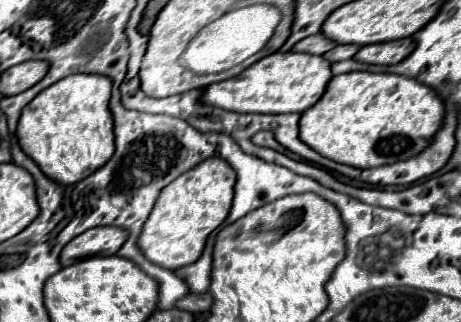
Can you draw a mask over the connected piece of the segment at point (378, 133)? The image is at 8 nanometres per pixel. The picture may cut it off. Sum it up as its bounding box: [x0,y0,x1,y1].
[300,72,444,168]

